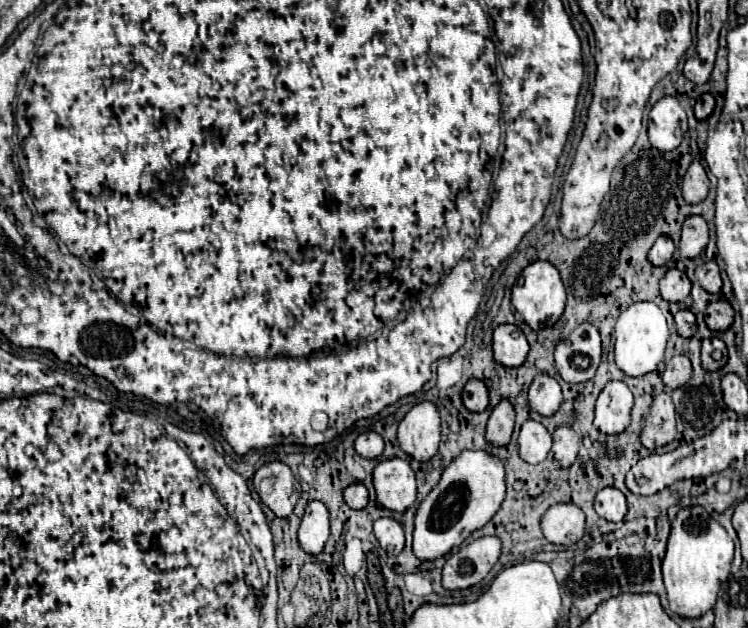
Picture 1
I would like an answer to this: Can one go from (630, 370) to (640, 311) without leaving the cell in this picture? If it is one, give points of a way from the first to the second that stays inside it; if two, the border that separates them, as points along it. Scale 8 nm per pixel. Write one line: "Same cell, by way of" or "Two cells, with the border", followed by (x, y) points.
Same cell, by way of (635, 341)

